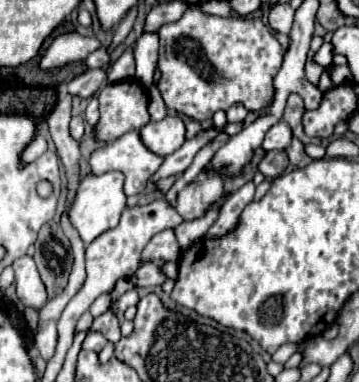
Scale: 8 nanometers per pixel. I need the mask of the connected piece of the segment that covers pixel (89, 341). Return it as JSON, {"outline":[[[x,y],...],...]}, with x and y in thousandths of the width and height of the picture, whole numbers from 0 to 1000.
{"outline":[[[248,866],[242,882],[237,882],[237,893],[231,893],[231,914],[248,914],[248,919],[281,919],[292,898],[298,898],[298,887],[292,887],[281,872]]]}

